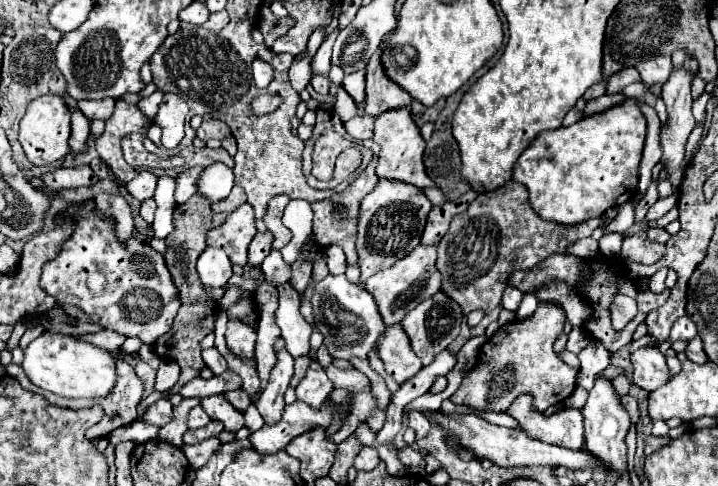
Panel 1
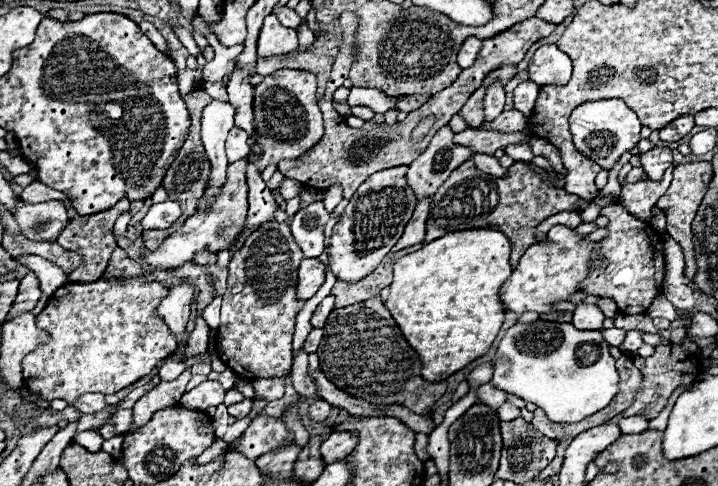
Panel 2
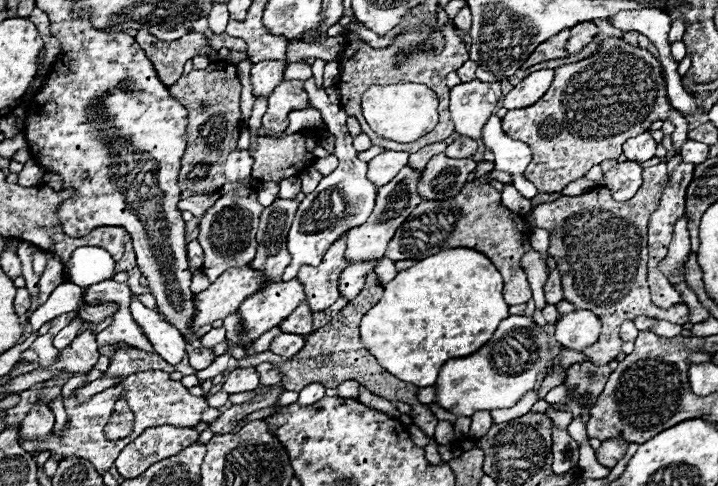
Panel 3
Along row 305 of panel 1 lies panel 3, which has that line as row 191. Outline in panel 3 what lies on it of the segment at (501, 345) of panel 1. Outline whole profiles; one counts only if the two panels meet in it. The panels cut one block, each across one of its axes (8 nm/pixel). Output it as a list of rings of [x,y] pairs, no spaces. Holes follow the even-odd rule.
[[[606,38],[592,56],[556,68],[550,90],[532,106],[510,110],[502,118],[502,130],[510,138],[522,140],[532,148],[532,162],[524,176],[538,188],[538,192],[560,192],[572,180],[582,178],[592,166],[604,160],[616,160],[622,154],[622,142],[632,138],[634,132],[649,130],[656,120],[668,120],[674,124],[678,141],[673,141],[673,147],[679,154],[684,142],[688,142],[688,122],[668,104],[660,62],[646,48],[632,46],[622,38]]]

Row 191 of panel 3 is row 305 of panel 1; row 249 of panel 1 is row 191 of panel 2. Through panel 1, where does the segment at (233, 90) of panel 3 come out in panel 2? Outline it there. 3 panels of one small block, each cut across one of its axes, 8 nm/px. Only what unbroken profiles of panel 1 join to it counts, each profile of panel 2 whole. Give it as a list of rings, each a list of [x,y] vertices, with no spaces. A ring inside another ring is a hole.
[[[196,88],[196,90],[192,90],[188,96],[184,96],[184,100],[186,100],[186,106],[188,106],[188,112],[190,112],[190,118],[192,118],[190,134],[188,134],[184,146],[180,148],[176,160],[174,160],[172,166],[168,168],[168,172],[166,172],[166,176],[164,176],[164,182],[162,182],[164,188],[166,188],[166,192],[168,192],[168,200],[174,200],[174,202],[180,204],[182,216],[180,216],[170,228],[166,228],[166,230],[148,230],[148,232],[144,232],[142,238],[144,238],[144,246],[146,246],[146,248],[154,248],[162,238],[166,238],[166,234],[172,234],[172,230],[176,230],[178,226],[182,226],[182,222],[186,220],[186,216],[190,216],[190,214],[196,210],[196,204],[198,204],[202,192],[206,190],[208,180],[210,180],[212,168],[210,168],[210,162],[208,162],[208,158],[206,158],[204,146],[200,144],[200,114],[202,114],[206,102],[212,102],[212,98],[210,98],[202,88]]]

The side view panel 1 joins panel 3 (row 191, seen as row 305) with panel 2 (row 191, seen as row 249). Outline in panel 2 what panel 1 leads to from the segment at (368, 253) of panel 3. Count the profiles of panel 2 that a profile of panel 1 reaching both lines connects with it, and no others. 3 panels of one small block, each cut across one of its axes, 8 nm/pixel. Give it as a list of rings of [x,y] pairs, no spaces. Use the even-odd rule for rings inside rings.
[[[450,126],[438,130],[424,154],[420,154],[408,170],[408,184],[418,198],[436,194],[438,186],[466,160],[470,160],[472,150],[468,146],[458,146],[452,142],[454,132]]]

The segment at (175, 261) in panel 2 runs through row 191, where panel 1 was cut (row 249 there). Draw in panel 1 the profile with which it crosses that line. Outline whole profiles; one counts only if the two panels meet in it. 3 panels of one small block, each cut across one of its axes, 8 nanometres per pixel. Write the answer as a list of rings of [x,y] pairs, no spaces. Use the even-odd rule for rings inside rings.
[[[246,202],[238,210],[234,210],[220,228],[208,232],[208,246],[222,248],[234,264],[244,266],[248,244],[252,242],[256,232],[254,210]]]

